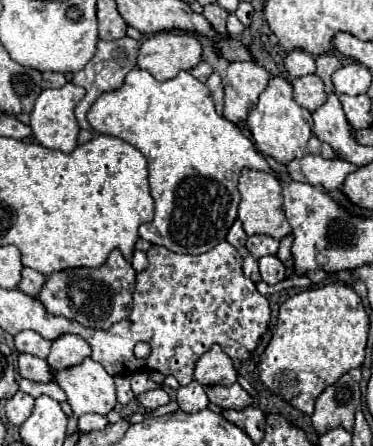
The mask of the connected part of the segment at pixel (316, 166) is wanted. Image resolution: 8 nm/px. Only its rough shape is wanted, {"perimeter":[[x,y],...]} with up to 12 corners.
{"perimeter":[[304,155],[286,165],[292,181],[342,187],[356,167],[344,159]]}

